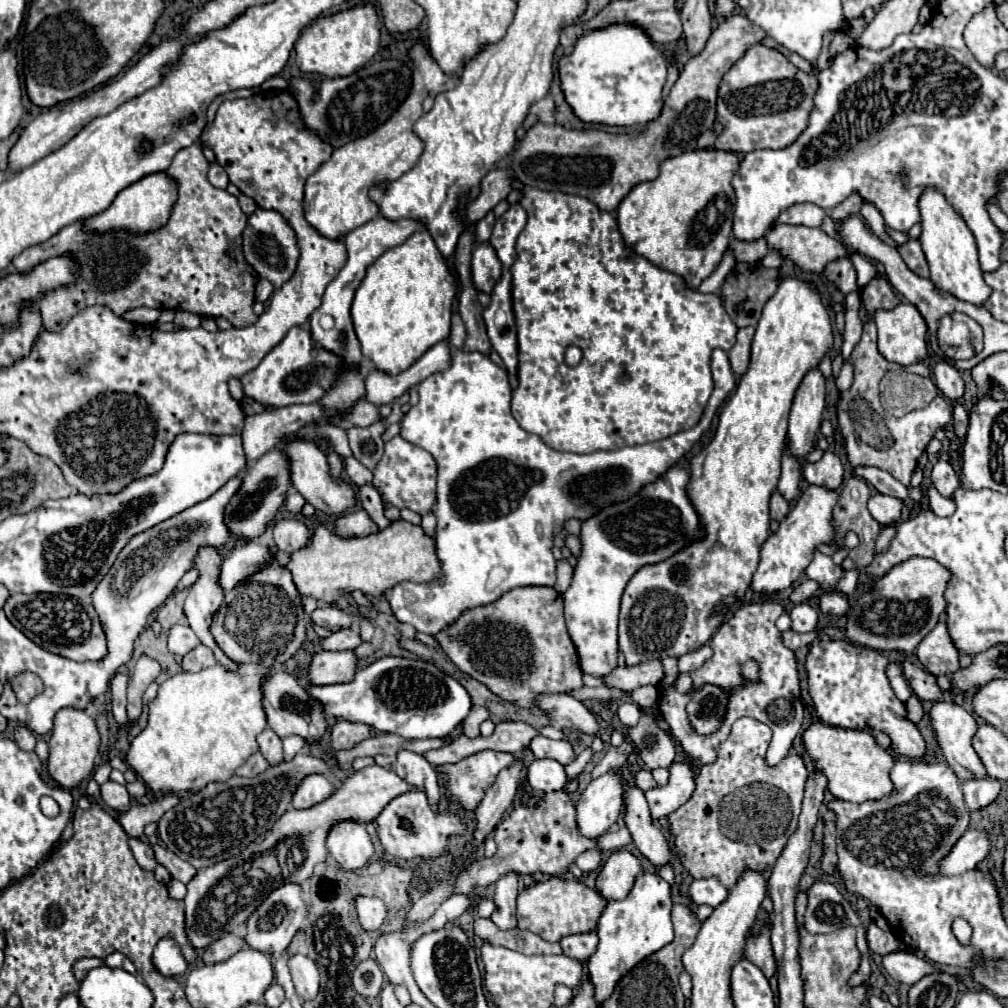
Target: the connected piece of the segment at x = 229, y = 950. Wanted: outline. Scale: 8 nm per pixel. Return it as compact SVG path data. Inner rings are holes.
M226 934L220 940L216 940L214 944L210 944L204 952L202 952L202 960L204 964L218 964L228 960L230 956L234 956L236 952L240 952L244 948L244 938L238 934Z

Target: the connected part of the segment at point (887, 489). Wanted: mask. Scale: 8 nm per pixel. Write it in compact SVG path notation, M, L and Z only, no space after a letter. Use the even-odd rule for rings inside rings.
M854 466L854 474L864 478L880 494L890 494L890 496L896 496L896 498L902 498L902 500L908 498L908 488L904 484L900 484L886 470L880 470L876 466Z

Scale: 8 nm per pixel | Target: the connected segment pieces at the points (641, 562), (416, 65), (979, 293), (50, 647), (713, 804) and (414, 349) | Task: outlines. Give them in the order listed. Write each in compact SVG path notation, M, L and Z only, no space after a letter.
M674 464L656 482L642 486L632 498L610 504L582 522L582 552L574 566L572 584L562 598L566 626L586 674L604 678L608 670L618 666L618 608L628 580L642 566L670 558L702 534L698 514L686 494L688 480L688 472Z
M422 40L408 50L406 58L408 62L412 62L412 90L400 104L400 110L396 110L396 114L392 114L392 118L388 118L388 122L384 122L384 126L378 126L372 134L356 138L356 142L348 142L340 150L334 150L330 160L320 164L320 168L306 180L306 220L326 238L342 238L350 230L366 224L380 214L380 210L376 210L376 206L368 202L368 186L372 186L372 182L388 182L388 178L400 178L404 170L412 170L416 158L420 158L420 150L424 150L424 142L420 142L420 138L412 134L414 122L424 112L424 98L434 98L440 92L452 90L458 82L454 74L446 74L436 66L428 46Z
M934 186L924 188L924 192L918 200L918 210L920 210L920 228L922 228L922 234L918 240L922 244L926 260L930 264L930 280L940 290L950 292L964 302L970 302L976 306L984 304L984 300L990 296L992 290L982 280L976 242L974 242L974 236L972 236L968 224L964 222L964 218L960 218L960 214L954 210L954 206Z
M12 594L4 604L4 612L22 634L48 652L76 662L106 656L106 636L92 604L66 594Z
M740 718L718 750L714 764L702 766L696 776L696 790L692 798L668 816L670 832L674 834L674 850L684 870L694 878L716 878L724 888L732 888L744 870L764 870L774 866L784 850L788 838L796 832L804 784L808 778L806 766L800 756L790 754L778 766L770 768L764 762L764 752L772 738L772 730L752 718Z
M428 230L414 232L404 244L386 250L368 268L366 278L356 290L352 302L352 320L362 346L362 354L368 360L372 360L372 364L378 370L384 370L388 374L398 374L406 370L408 366L412 366L412 362L416 362L416 358L420 358L420 354L424 354L424 350L448 338L452 326L450 318L454 298L456 298L456 278L450 272L446 258L440 258L440 250L436 250L436 244L432 242Z

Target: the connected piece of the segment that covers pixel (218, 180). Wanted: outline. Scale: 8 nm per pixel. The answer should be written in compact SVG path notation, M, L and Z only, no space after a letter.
M218 162L210 164L208 180L210 180L210 184L212 184L212 186L216 186L216 188L226 188L226 186L228 186L228 176L226 176L224 168L222 168Z

